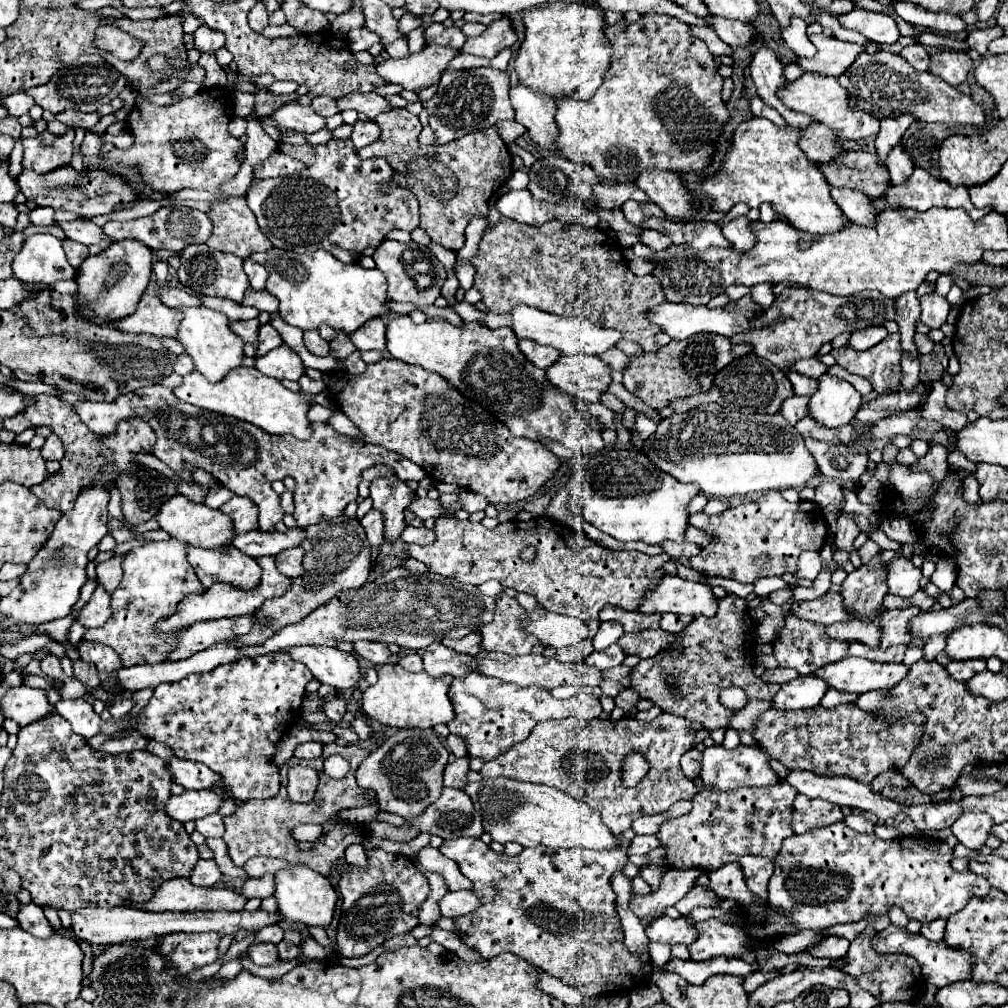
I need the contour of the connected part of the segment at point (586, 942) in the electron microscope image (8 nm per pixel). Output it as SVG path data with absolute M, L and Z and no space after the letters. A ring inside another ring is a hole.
M459 837L443 841L439 851L453 859L461 873L471 879L473 891L481 901L479 909L455 919L455 923L461 941L479 951L485 959L501 953L513 953L537 969L561 979L563 983L577 987L589 999L613 993L629 993L649 983L649 977L643 973L643 967L649 963L649 953L647 949L645 953L629 953L629 949L625 949L623 927L617 917L615 893L611 887L611 875L621 871L627 863L627 845L619 847L617 851L529 847L515 857L509 857L505 853L495 853L481 839Z

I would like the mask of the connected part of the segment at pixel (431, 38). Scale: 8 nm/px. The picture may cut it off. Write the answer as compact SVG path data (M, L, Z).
M433 23L431 27L427 27L423 31L423 37L427 43L437 43L437 45L445 45L445 47L457 47L461 49L461 45L465 43L465 33L457 27L443 27L441 23Z

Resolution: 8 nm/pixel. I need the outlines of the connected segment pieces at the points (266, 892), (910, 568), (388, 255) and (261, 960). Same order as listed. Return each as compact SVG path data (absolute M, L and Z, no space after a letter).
M265 875L265 877L259 877L259 879L247 879L241 893L247 899L251 899L251 897L259 897L259 899L271 897L275 893L275 877Z
M895 557L891 563L889 563L889 591L893 595L899 595L899 597L911 597L915 591L919 591L919 579L923 577L921 575L921 569L915 567L909 559L903 559L903 557Z
M385 239L373 253L373 261L377 269L387 277L387 295L393 301L411 301L417 305L433 305L433 301L441 295L441 287L447 279L445 267L437 261L437 257L429 251L429 247L421 247L417 243L397 243L393 239Z
M255 943L249 947L247 955L257 965L271 965L277 961L277 947L273 943Z

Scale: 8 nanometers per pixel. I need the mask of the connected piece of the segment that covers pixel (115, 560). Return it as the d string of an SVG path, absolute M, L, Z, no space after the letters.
M113 555L111 559L107 561L99 561L95 565L97 569L97 581L105 587L105 591L111 595L117 585L121 583L121 577L123 577L123 569L121 569L121 561L123 561L125 555Z

